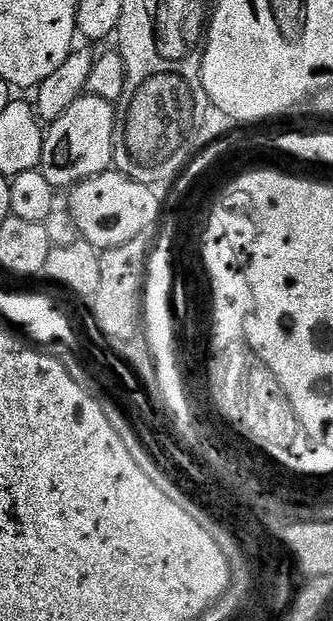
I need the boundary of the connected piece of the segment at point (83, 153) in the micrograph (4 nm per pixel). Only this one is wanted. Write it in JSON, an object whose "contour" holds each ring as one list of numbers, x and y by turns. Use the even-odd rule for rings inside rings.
{"contour":[[82,95,55,119,45,133,40,171,58,191,68,190,83,179,110,172,113,164,113,136,117,115,114,102]]}

